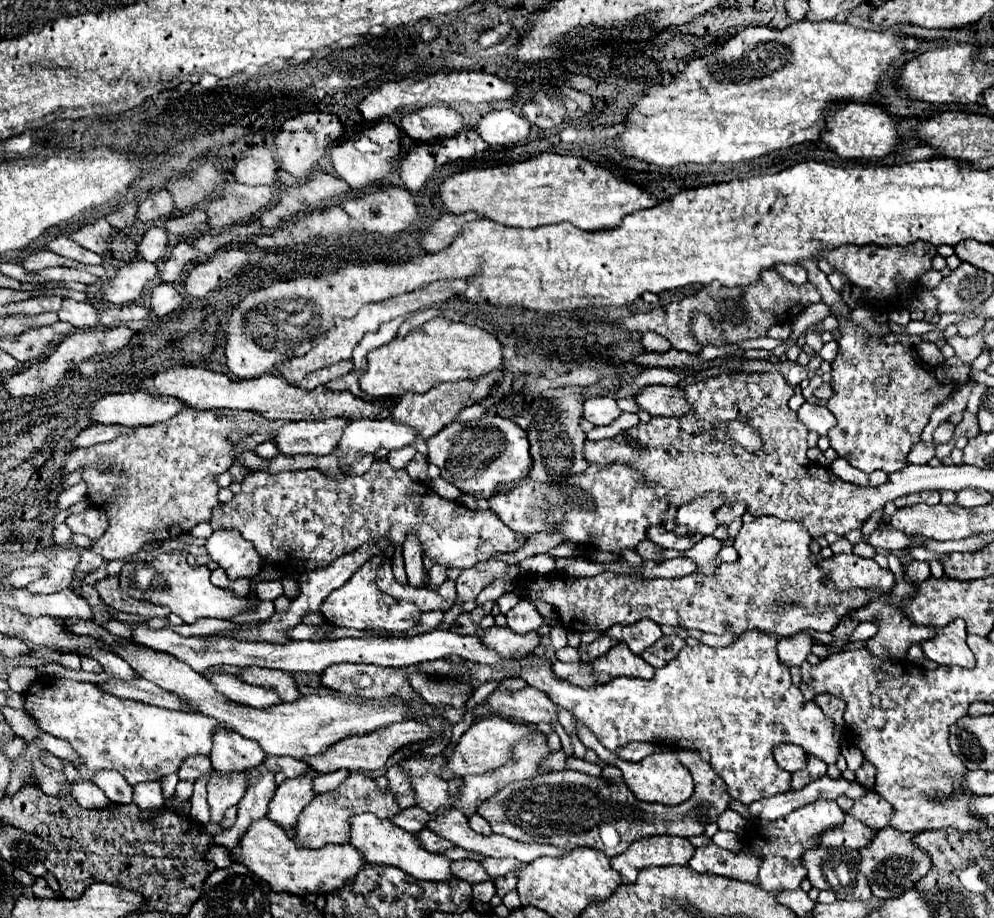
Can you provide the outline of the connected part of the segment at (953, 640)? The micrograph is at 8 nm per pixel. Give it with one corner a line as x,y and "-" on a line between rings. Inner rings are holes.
954,620
952,624
938,628
938,634
932,640
922,642
922,650
936,664
944,664
944,666
958,664
962,668
974,668
976,658
966,644
966,636
968,634
964,622

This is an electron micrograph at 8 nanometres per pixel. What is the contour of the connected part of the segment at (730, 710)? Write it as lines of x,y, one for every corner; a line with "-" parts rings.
756,630
742,634
734,644
730,644
730,646
726,646
726,648
710,648
710,646
704,646
704,644
700,644
700,646
684,646
684,648
680,650
680,654
678,654
674,660
670,660
666,666
662,666
662,668
656,670
656,674
654,674
652,680
642,680
642,678
614,678
614,680
610,680
608,684
598,684
598,686
588,688
588,690
578,688
578,686
572,686
572,684
566,684
564,680
558,680
558,678
554,676
550,664
530,666
530,660
520,660
520,662
526,662
526,666
528,666
528,668
522,670
522,678
524,678
530,686
534,686
534,688
538,688
538,690
542,690
542,692
546,692
546,694
554,700
554,704
566,708
578,722
582,722
584,726
588,726
588,728
596,734
596,738
600,740
600,744
602,744
604,748
608,748
610,752
614,752
616,748
626,746
626,744
630,744
630,742
666,742
666,740
668,740
668,744
662,744
662,746
668,746
668,748
674,748
674,750
708,750
710,756
712,756
712,762
710,762
712,768
714,768
716,774
726,782
730,796
732,796
734,800
742,802
742,804
752,804
752,802
756,802
756,800
762,800
762,798
768,798
768,796
782,794
782,792
788,792
790,790
792,774
781,769
778,764
776,764
774,756
772,756
772,750
774,750
776,744
780,744
780,742
798,744
798,746
802,746
808,754
814,754
816,758
824,760
826,764
834,764
836,758
838,758
838,754
840,754
838,742
836,742
836,738
834,738
834,724
832,724
832,720
830,720
830,718
824,718
822,710
820,710
812,700
804,700
804,696
800,694
800,690
790,682
790,672
786,670
786,666
780,664
778,654
776,654
776,638
774,638
774,636
768,636
768,634
762,634
762,632
756,632

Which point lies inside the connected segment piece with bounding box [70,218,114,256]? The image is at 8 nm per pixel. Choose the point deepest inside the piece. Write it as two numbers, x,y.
95,237

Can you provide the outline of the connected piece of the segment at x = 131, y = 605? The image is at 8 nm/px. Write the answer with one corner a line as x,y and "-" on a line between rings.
108,576
100,582
96,582
96,590
100,592
106,606
110,606
118,612
142,614
144,618
156,618
156,616
168,618
170,616
170,608
166,608
166,606
156,606
156,604
150,604
146,600
136,600
132,596
126,596
126,592
122,592
118,576

